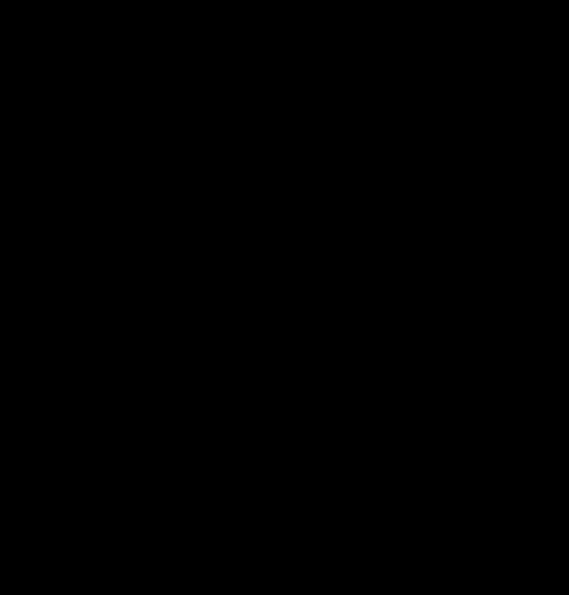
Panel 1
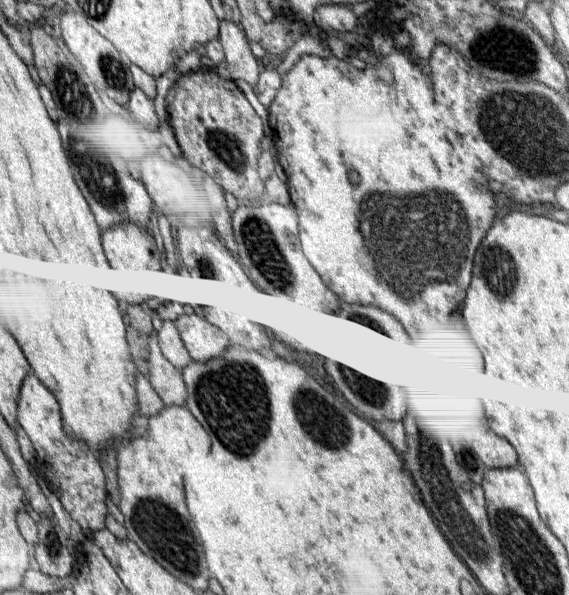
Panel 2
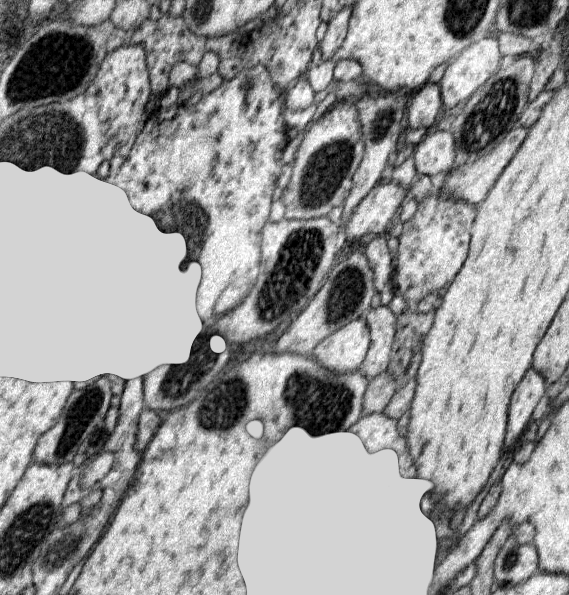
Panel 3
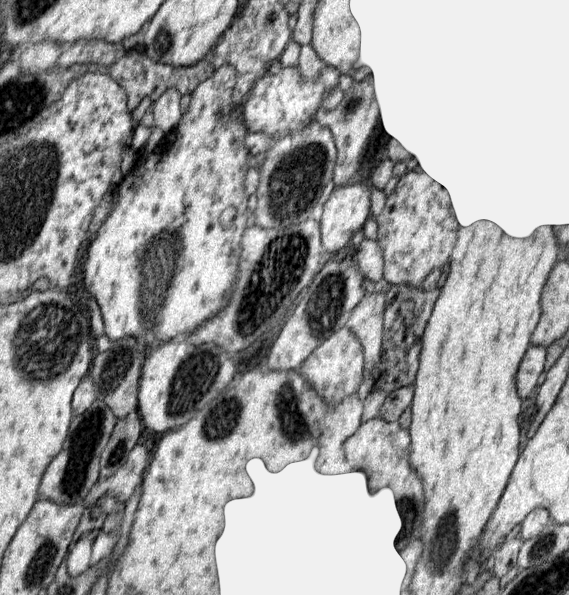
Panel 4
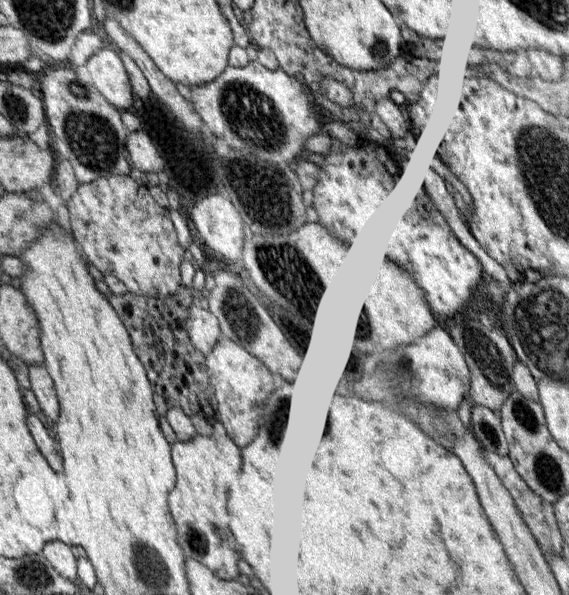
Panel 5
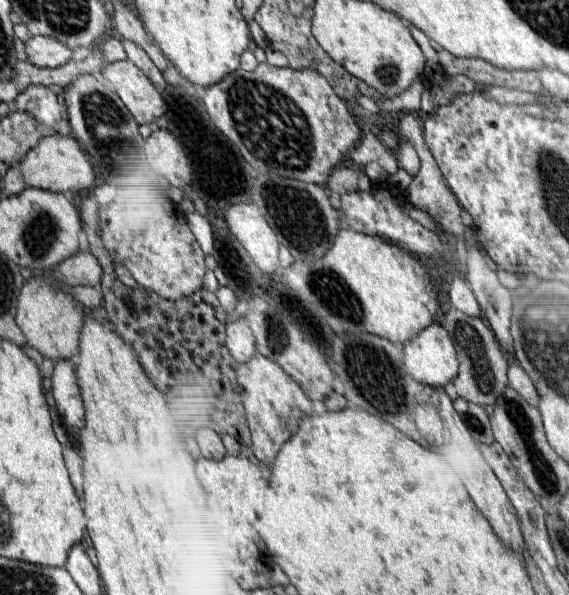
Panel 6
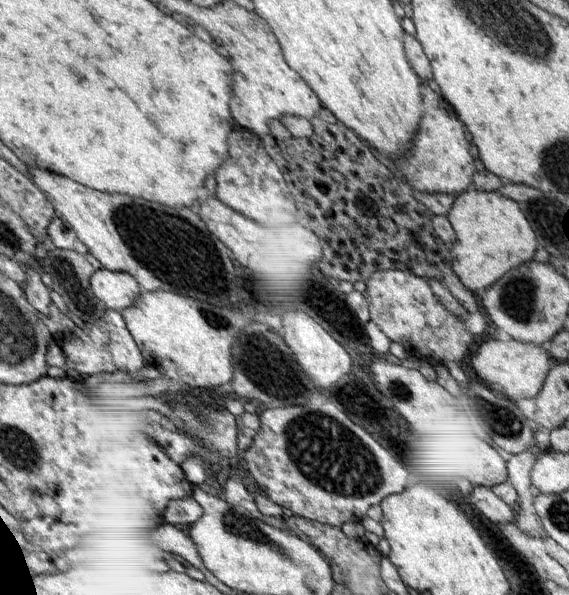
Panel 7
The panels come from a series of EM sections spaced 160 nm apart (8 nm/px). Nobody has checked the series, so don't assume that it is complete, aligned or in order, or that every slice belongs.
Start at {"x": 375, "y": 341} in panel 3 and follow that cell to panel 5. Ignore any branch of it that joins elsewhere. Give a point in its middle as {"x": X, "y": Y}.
{"x": 205, "y": 331}

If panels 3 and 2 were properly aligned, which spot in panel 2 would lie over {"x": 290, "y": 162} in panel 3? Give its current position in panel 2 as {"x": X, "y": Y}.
{"x": 280, "y": 151}

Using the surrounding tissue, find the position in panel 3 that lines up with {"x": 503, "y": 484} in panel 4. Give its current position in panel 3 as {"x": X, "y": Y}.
{"x": 482, "y": 507}

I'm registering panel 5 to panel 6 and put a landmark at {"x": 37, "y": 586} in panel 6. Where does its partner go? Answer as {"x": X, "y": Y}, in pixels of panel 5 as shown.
{"x": 26, "y": 583}

